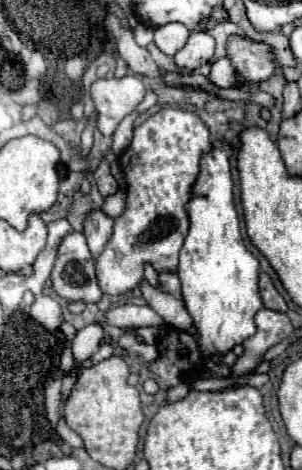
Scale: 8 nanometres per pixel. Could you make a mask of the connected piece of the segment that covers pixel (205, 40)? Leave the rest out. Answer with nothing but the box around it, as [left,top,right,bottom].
[174,31,216,71]

